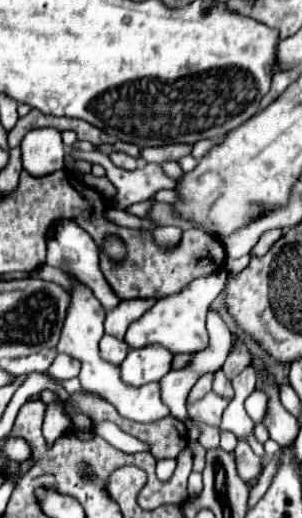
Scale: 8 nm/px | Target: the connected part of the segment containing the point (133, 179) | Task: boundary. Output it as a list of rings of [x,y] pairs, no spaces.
[[[79,149],[71,151],[71,157],[75,159],[85,159],[91,163],[99,163],[105,167],[109,181],[117,187],[117,195],[113,199],[113,205],[117,203],[117,209],[125,209],[133,203],[139,201],[147,201],[153,197],[155,191],[159,189],[175,189],[177,179],[169,179],[159,165],[155,163],[141,163],[135,171],[125,171],[119,169],[111,163],[109,157],[105,157],[103,153],[95,151],[95,153],[83,153]]]

